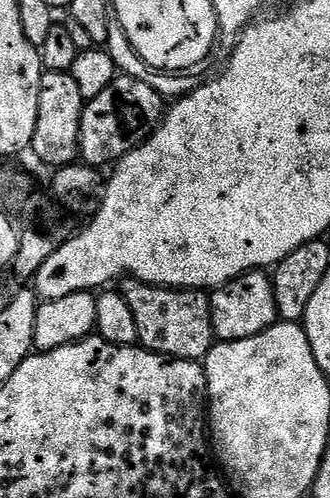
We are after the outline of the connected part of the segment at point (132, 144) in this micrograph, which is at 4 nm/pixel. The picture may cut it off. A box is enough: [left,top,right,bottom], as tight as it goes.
[78,75,164,169]

